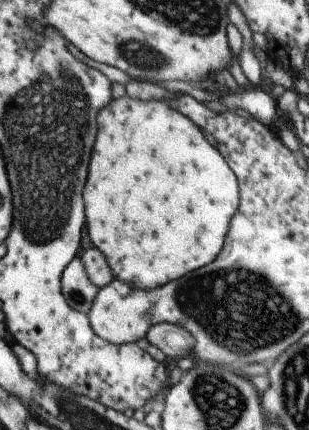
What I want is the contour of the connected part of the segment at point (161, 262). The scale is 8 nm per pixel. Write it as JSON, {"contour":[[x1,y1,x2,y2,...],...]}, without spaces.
{"contour":[[124,95,117,99,111,99,111,103,99,113,97,117,99,133,95,139,93,155,89,161,89,177,85,185,85,203,87,203,87,233,91,243,105,255,115,278,137,287,137,289,155,289,167,282,179,279,179,275,187,275,203,265,209,265,215,261,219,251,225,245,225,237,229,229,231,217,235,215,240,202,240,193,237,177,227,165,223,154,204,137,200,127,189,120,189,117,181,115,175,108,169,107,161,100,131,99]]}

